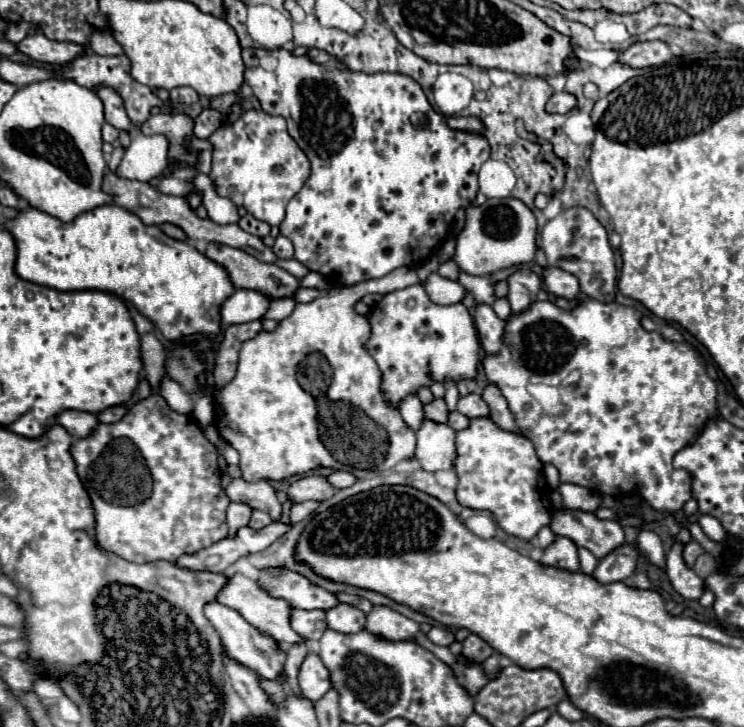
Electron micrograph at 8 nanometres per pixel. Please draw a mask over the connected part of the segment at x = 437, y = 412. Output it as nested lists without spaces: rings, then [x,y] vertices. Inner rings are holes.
[[[435,399],[433,403],[425,405],[423,409],[425,409],[425,417],[427,417],[429,421],[447,423],[447,415],[449,415],[449,411],[447,411],[447,407],[445,407],[445,401],[443,401],[443,399]]]

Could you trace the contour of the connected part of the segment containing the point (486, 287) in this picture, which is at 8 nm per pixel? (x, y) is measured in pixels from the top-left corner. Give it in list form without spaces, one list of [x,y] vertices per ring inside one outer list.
[[[461,273],[459,281],[461,281],[461,285],[475,297],[477,303],[485,303],[485,305],[493,305],[493,303],[495,303],[493,283],[489,281],[489,277],[475,277],[475,275]]]

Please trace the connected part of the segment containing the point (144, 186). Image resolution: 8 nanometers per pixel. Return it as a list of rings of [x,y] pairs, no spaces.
[[[107,171],[105,181],[103,181],[103,191],[113,195],[115,205],[135,213],[143,223],[147,225],[161,225],[161,223],[173,223],[177,227],[181,227],[189,239],[205,239],[205,241],[213,241],[213,243],[225,243],[229,247],[233,247],[233,243],[243,243],[243,251],[247,251],[249,255],[253,255],[257,261],[263,263],[273,263],[275,261],[275,253],[265,247],[261,243],[259,237],[245,233],[239,225],[217,225],[211,219],[201,219],[197,217],[197,213],[189,207],[189,203],[185,201],[185,197],[173,197],[173,195],[163,195],[157,189],[153,189],[149,183],[141,183],[141,181],[129,181],[129,179],[121,179],[113,173]]]

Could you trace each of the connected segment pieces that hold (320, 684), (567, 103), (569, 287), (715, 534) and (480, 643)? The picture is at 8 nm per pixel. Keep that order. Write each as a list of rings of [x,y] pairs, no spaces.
[[[309,653],[299,669],[299,685],[309,701],[319,701],[331,689],[331,677],[327,667],[315,653]]]
[[[555,93],[549,101],[547,101],[547,113],[569,113],[575,109],[575,97],[571,97],[571,93]]]
[[[555,267],[545,269],[543,283],[549,293],[553,293],[555,297],[565,297],[567,301],[577,299],[579,291],[581,291],[577,277],[571,277],[571,273],[567,273],[563,269],[555,269]]]
[[[701,515],[701,517],[699,517],[699,527],[701,527],[703,533],[705,533],[709,539],[713,539],[713,541],[719,541],[719,543],[727,541],[727,533],[725,533],[725,529],[721,527],[721,523],[719,523],[715,517]]]
[[[469,633],[469,637],[463,641],[463,655],[469,659],[483,663],[491,653],[493,653],[493,649],[479,635]]]

